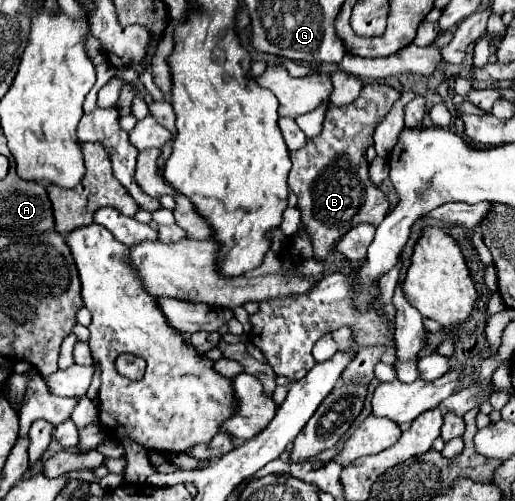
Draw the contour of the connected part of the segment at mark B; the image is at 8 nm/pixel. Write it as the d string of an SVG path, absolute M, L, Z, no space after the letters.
M365 84L359 98L349 106L329 106L323 122L323 130L317 138L307 140L301 150L291 152L293 168L289 172L289 190L299 198L299 208L309 234L317 242L317 256L325 258L329 246L337 242L347 230L361 222L379 226L385 218L389 202L385 194L369 180L365 150L373 144L373 132L377 124L387 116L391 106L401 94L385 84Z

